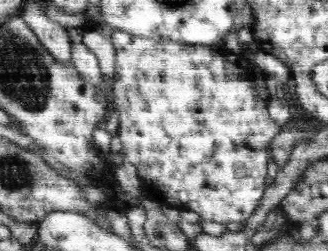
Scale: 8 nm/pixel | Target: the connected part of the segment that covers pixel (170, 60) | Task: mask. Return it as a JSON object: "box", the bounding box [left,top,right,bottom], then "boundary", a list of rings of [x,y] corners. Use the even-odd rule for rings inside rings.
{"box":[110,29,282,224],"boundary":[[[114,29],[111,41],[116,48],[115,74],[113,79],[112,93],[114,100],[110,108],[118,111],[117,135],[120,138],[122,148],[120,154],[138,168],[138,177],[141,181],[141,191],[149,202],[177,208],[178,210],[189,210],[195,212],[207,222],[219,224],[243,223],[250,219],[260,205],[264,192],[266,191],[266,169],[268,167],[268,145],[272,138],[281,130],[282,126],[276,123],[268,113],[268,103],[271,100],[266,86],[267,74],[260,70],[253,59],[246,58],[242,53],[233,54],[221,48],[206,47],[205,45],[188,45],[179,41],[161,41],[138,37],[125,31]]]}

